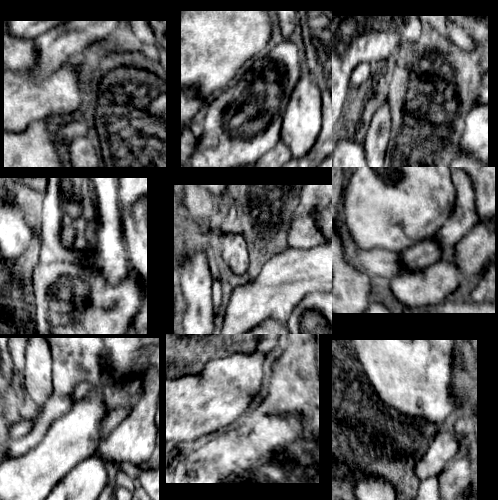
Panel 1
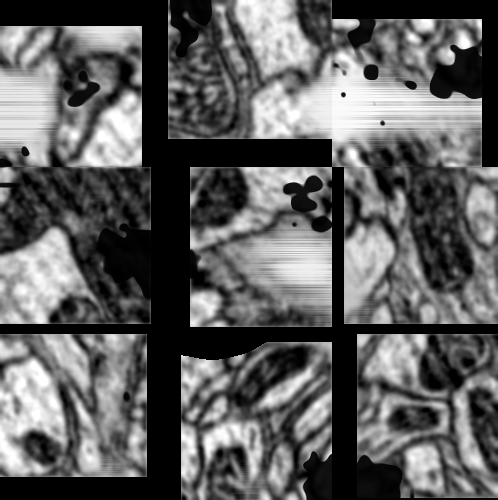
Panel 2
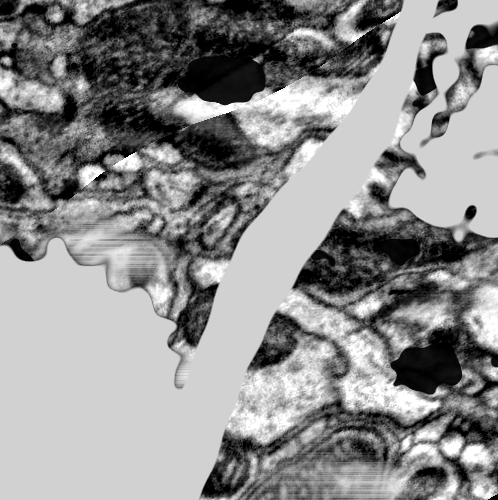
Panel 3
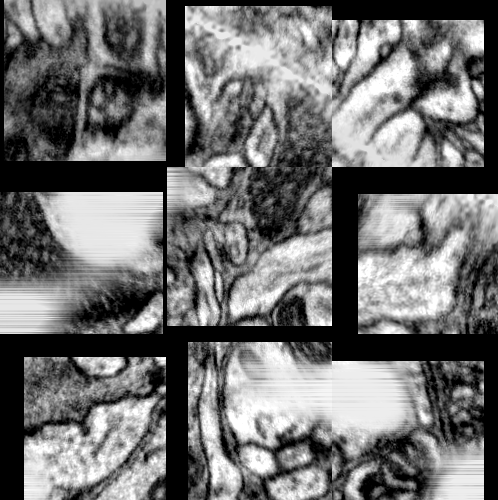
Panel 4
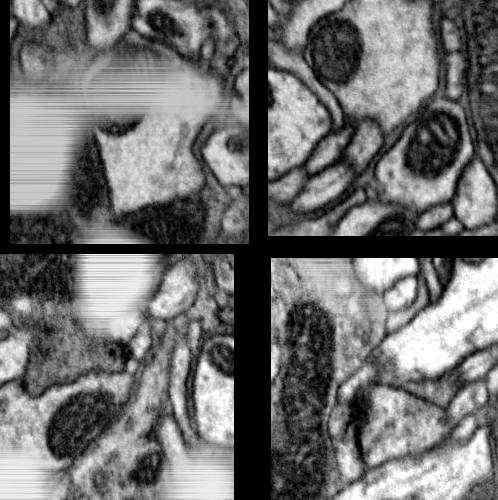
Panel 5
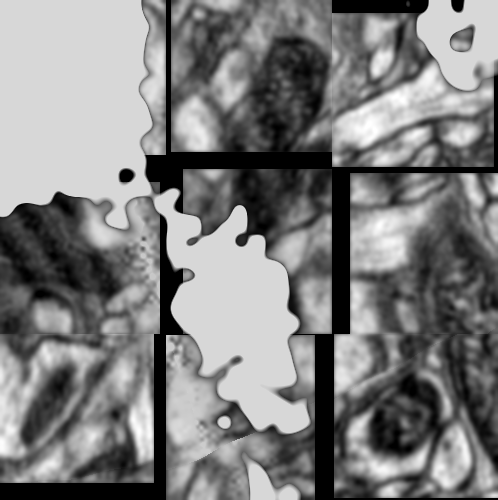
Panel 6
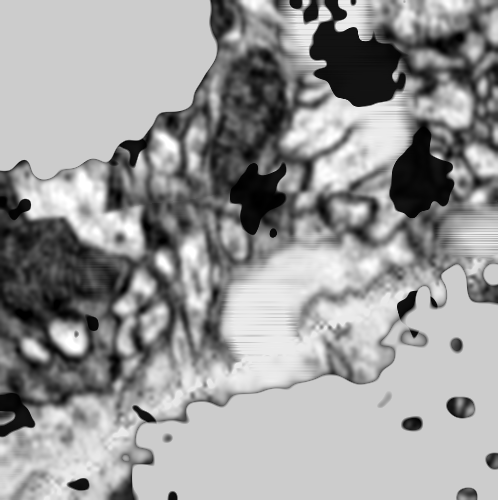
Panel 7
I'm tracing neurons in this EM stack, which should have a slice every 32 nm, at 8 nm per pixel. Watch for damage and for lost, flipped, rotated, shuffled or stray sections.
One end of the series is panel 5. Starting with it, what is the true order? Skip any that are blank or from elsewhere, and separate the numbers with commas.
5, 3, 2, 6, 4, 1, 7

